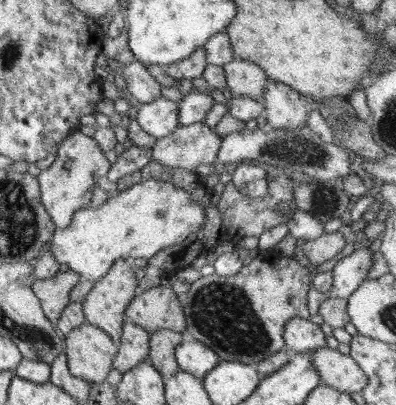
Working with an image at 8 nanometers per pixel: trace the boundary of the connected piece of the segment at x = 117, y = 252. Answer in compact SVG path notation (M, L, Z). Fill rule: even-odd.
M145 179L130 186L128 190L120 191L116 197L109 198L103 206L87 206L76 211L68 227L54 231L53 238L45 247L45 251L53 254L58 265L68 264L70 270L76 271L81 280L96 282L102 278L110 267L119 258L132 261L136 258L149 261L156 256L160 250L184 242L192 234L199 234L204 227L205 204L196 202L188 194L187 190L177 187L175 183L164 182L163 179Z

